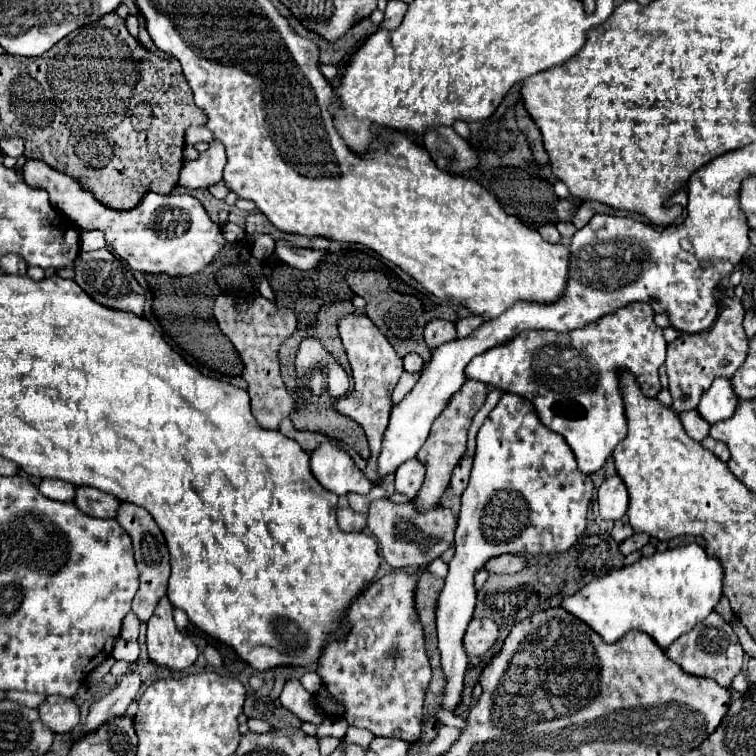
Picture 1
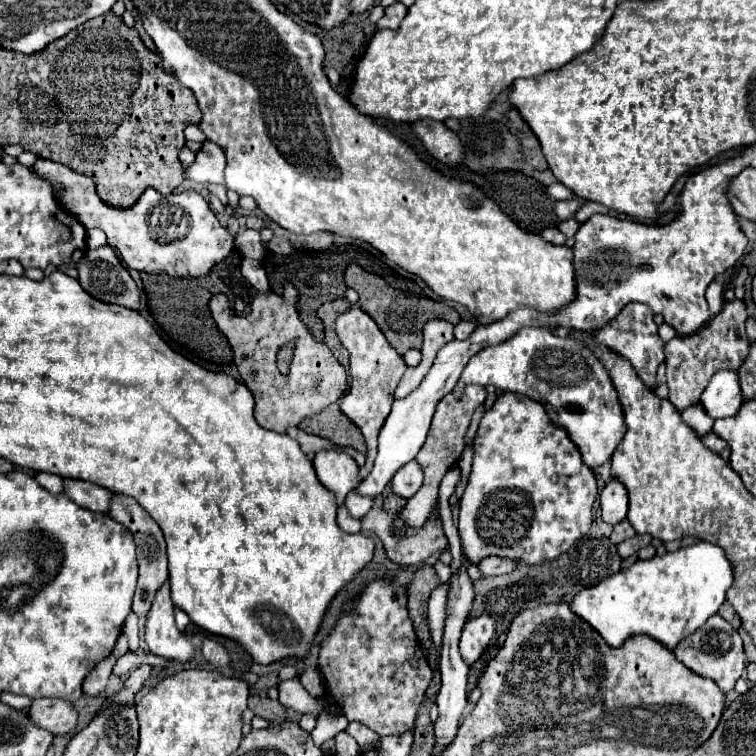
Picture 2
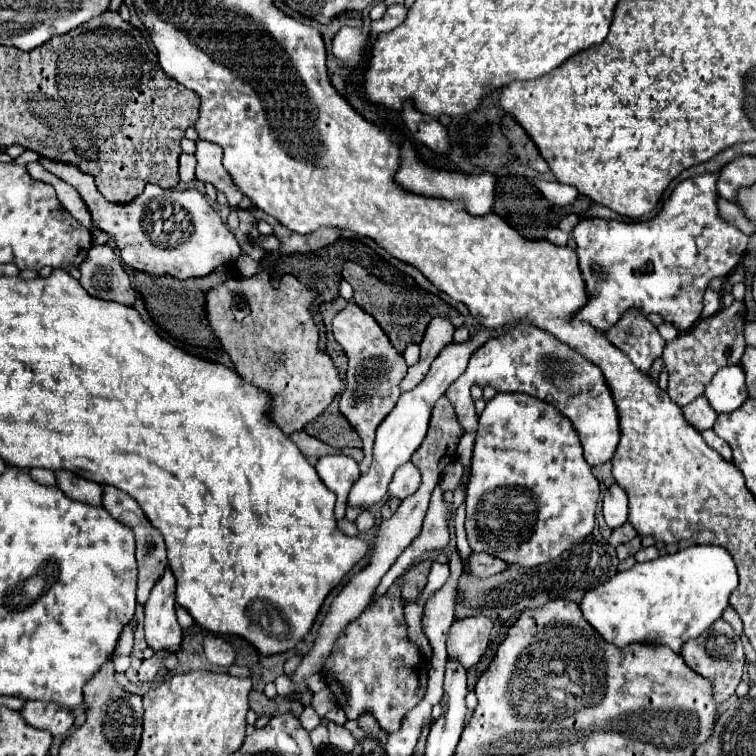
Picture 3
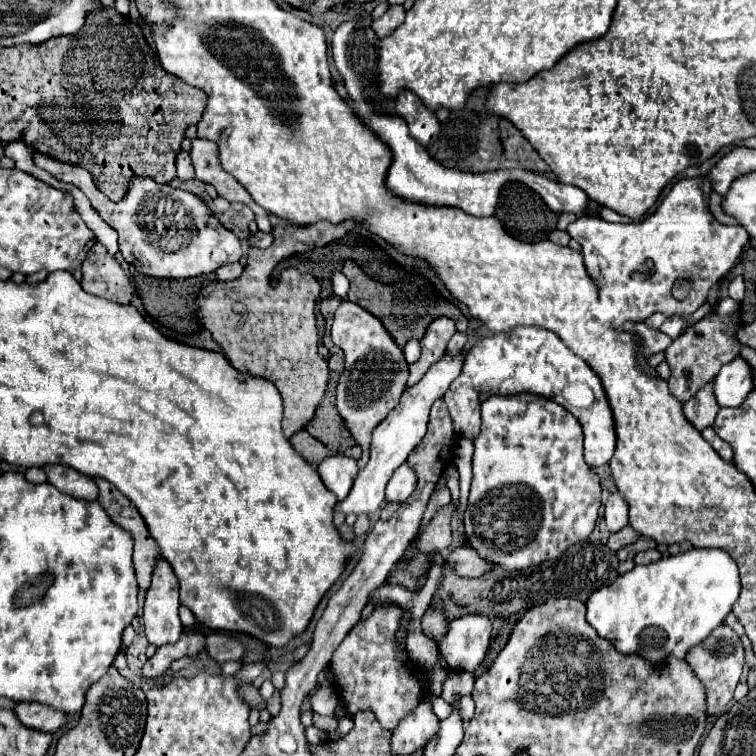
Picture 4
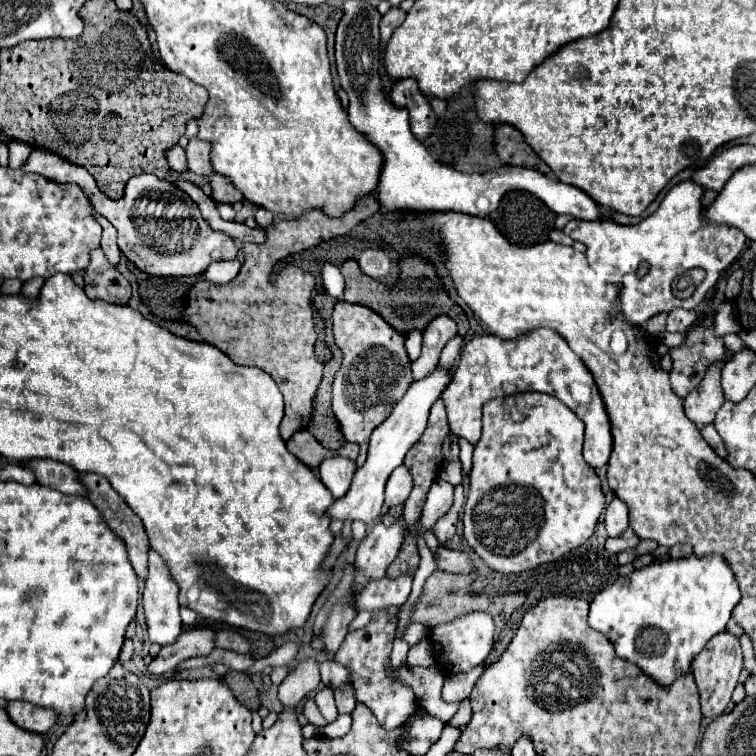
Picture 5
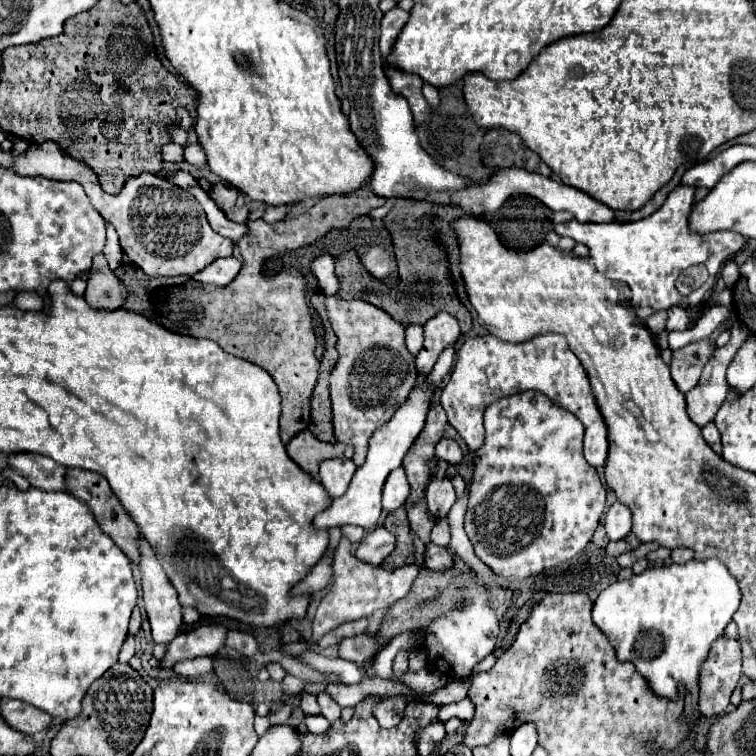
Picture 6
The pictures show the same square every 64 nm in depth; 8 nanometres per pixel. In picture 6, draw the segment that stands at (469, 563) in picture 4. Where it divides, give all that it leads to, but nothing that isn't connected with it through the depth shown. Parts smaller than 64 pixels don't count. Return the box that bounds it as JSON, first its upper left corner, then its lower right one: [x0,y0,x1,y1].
[422,544,454,570]

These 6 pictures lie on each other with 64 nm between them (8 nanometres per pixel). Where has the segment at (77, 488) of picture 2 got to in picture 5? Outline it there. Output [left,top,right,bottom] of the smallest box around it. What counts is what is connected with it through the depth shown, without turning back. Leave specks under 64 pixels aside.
[20,460,84,494]

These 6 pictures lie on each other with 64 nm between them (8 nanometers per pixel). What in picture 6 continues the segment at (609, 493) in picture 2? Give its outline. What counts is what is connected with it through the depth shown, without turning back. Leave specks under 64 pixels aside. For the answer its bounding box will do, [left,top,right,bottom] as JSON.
[604,502,632,540]

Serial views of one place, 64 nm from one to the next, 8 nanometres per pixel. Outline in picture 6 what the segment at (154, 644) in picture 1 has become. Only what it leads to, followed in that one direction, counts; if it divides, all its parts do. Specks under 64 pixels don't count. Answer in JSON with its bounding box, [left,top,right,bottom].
[138,538,183,644]

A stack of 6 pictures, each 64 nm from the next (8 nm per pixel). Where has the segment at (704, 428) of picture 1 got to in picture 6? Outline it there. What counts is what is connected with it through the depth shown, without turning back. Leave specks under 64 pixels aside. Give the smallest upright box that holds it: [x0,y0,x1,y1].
[686,324,750,428]

